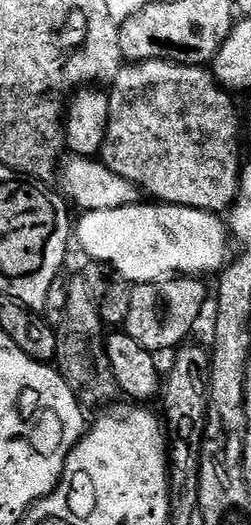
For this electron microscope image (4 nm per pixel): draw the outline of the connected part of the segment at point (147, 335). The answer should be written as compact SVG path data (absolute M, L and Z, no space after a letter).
M177 276L165 278L163 282L141 282L133 285L130 296L130 312L122 327L142 348L153 352L160 350L175 351L181 344L187 343L188 333L196 326L204 305L209 305L210 290L203 286L196 276Z

